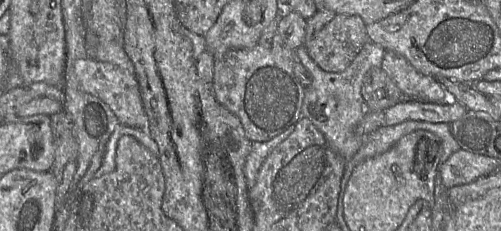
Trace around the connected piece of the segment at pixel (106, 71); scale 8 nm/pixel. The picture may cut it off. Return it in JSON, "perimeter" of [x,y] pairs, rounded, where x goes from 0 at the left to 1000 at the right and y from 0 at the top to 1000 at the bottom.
{"perimeter":[[[184,247],[152,264],[148,294],[162,381],[210,442],[226,476],[242,541],[271,558],[291,554],[295,498],[283,437],[279,368],[267,316]]]}

